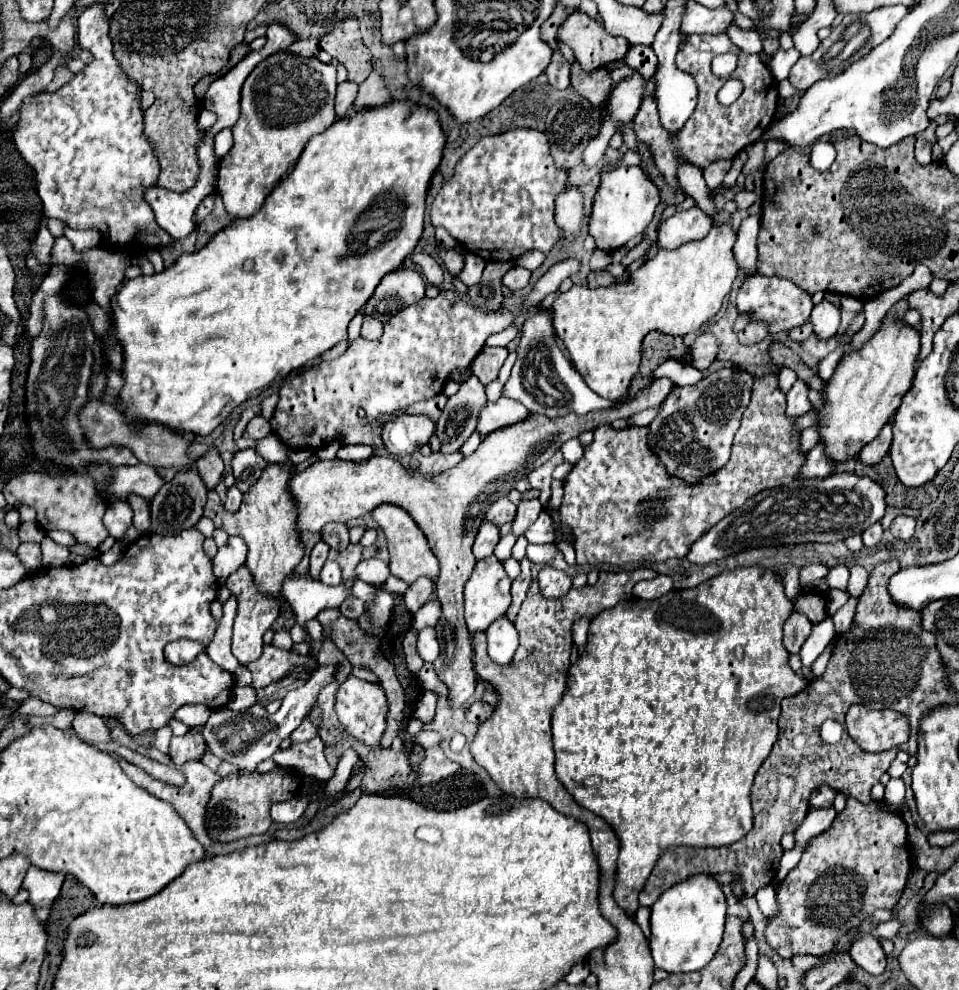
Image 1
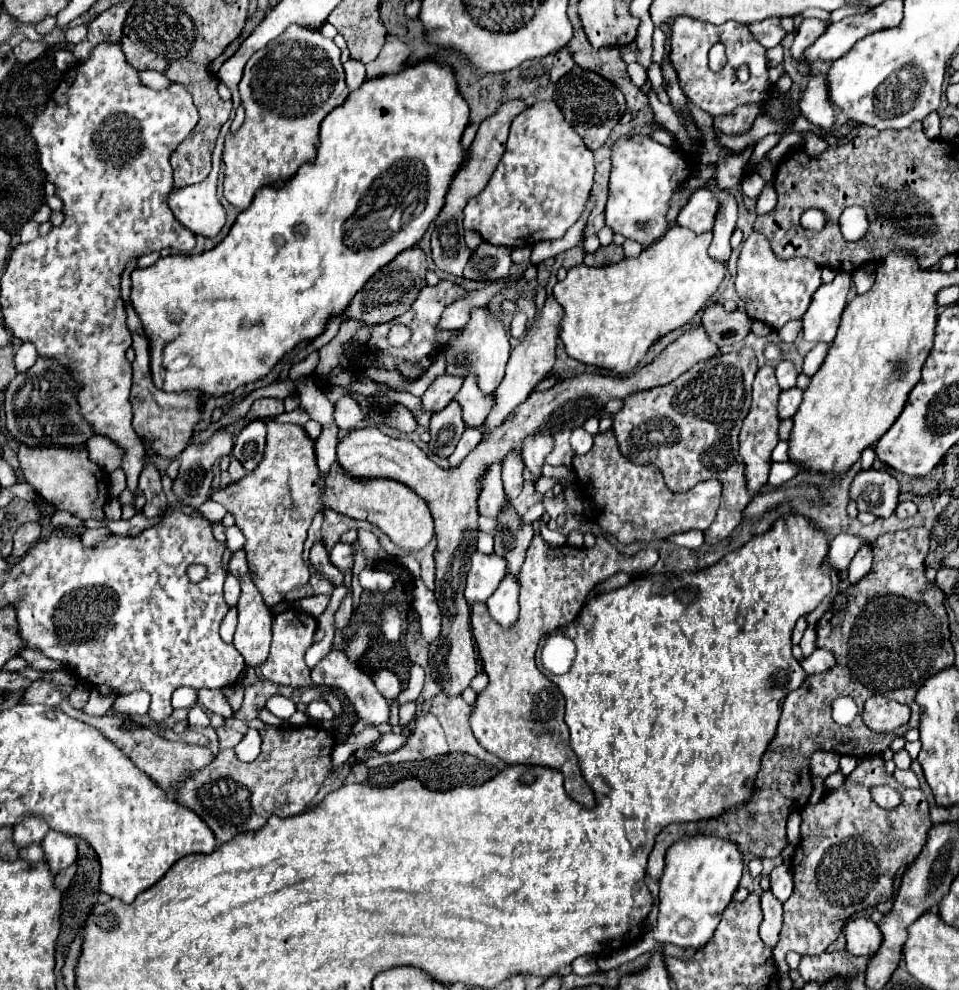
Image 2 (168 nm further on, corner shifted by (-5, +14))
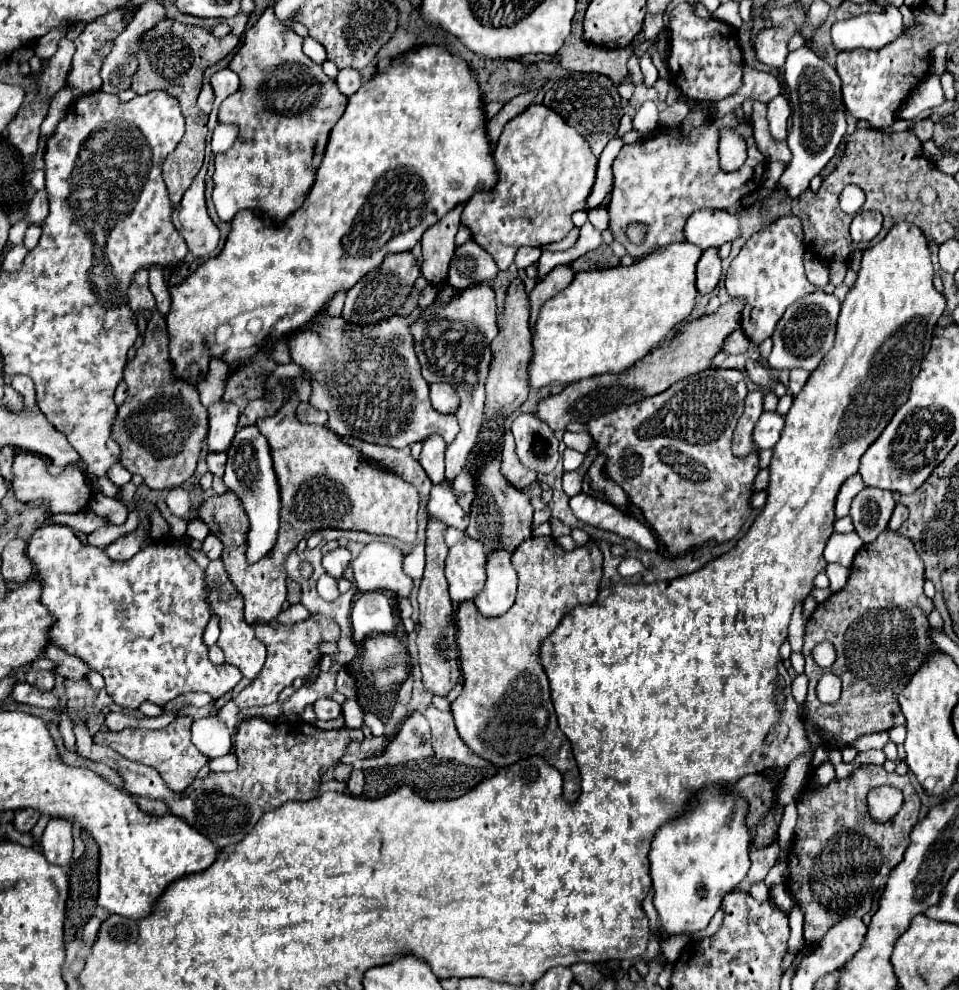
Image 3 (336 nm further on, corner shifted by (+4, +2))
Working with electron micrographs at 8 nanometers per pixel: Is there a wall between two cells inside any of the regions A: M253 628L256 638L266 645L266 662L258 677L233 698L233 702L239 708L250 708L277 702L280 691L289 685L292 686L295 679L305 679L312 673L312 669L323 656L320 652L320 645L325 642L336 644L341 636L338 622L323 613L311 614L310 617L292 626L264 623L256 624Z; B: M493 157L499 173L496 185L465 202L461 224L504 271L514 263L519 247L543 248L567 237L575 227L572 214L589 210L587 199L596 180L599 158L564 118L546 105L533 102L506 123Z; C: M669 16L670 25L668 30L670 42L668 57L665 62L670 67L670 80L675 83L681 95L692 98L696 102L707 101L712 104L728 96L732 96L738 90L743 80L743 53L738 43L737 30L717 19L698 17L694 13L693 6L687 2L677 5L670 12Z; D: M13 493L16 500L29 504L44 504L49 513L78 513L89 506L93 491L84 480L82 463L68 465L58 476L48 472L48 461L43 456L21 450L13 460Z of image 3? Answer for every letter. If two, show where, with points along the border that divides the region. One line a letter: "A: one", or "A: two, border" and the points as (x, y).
A: one
B: one
C: one
D: one

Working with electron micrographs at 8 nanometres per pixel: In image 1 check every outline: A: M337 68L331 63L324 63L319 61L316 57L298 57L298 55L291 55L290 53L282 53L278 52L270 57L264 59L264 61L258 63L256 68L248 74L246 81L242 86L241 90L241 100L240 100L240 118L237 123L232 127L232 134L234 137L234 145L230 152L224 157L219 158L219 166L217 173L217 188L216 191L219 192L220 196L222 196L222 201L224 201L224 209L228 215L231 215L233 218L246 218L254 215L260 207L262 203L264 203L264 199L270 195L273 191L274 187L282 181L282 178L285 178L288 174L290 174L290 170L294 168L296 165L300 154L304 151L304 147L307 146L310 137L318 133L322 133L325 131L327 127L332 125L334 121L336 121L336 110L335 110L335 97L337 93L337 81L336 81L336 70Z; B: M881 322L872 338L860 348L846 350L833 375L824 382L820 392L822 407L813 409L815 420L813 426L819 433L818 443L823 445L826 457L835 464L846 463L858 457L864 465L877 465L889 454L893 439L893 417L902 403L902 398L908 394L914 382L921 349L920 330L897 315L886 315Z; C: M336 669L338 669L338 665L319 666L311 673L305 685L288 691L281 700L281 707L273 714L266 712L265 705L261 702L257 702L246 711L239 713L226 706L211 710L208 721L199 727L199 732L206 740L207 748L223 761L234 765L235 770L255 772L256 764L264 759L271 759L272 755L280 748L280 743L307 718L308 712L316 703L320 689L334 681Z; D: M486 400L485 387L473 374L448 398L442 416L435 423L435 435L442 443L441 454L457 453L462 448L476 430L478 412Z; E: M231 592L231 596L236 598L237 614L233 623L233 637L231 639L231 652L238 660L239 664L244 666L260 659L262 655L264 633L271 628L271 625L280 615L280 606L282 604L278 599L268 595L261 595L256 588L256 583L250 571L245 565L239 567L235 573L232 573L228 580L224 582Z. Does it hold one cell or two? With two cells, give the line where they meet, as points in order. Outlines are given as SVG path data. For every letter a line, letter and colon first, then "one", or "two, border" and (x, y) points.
A: one
B: two, border (891, 421), (858, 453), (858, 456)
C: one
D: one
E: one

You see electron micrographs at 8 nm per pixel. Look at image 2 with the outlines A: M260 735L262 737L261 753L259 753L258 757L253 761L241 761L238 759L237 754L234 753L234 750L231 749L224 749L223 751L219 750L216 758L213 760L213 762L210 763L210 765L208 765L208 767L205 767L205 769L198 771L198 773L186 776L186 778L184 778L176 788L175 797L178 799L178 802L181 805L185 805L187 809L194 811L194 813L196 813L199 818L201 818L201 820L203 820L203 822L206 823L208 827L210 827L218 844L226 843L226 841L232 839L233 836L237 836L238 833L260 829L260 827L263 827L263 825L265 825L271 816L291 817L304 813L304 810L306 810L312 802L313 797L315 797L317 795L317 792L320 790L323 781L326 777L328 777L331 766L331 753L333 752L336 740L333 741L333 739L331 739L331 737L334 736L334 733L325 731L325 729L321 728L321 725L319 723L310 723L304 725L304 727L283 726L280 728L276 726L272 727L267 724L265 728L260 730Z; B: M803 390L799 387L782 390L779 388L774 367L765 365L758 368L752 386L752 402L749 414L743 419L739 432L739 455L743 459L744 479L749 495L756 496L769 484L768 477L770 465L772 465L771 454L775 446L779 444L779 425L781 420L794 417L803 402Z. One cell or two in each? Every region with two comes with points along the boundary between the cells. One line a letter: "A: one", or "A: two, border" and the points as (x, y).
A: one
B: two, border (782, 390), (778, 395), (776, 404), (777, 414), (782, 419)

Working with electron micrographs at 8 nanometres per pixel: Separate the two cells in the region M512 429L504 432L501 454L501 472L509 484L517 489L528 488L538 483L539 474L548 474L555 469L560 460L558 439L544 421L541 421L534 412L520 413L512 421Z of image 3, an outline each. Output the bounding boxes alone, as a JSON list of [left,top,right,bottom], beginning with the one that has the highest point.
[[511,412,560,474],[501,432,538,489]]

